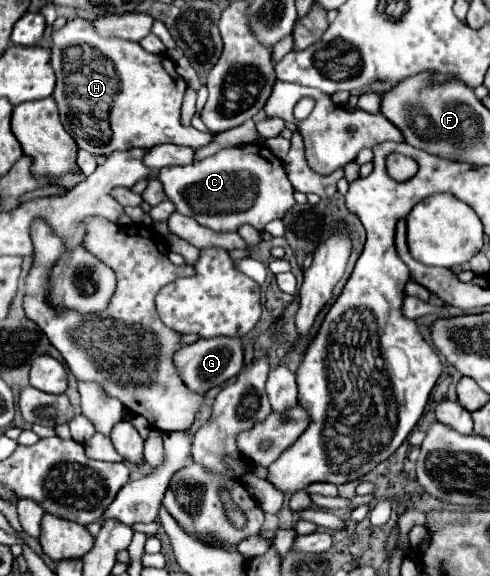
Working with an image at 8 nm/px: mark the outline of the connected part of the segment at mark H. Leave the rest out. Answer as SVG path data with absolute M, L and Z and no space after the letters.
M71 19L59 31L51 35L51 61L53 71L57 75L57 85L53 91L53 99L59 105L61 123L67 133L75 139L75 143L93 153L93 155L109 155L117 149L141 147L149 149L157 143L177 143L189 147L205 147L213 141L211 133L203 133L191 127L183 127L179 123L181 101L187 89L183 77L177 75L173 59L167 55L147 53L139 43L123 41L123 39L103 39L99 37L87 19Z

